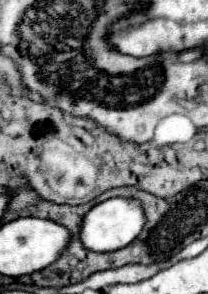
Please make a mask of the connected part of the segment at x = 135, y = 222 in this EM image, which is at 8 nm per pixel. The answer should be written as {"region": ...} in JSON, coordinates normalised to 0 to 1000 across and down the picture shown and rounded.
{"region":[[[529,673],[510,687],[462,694],[413,735],[394,762],[385,810],[423,850],[471,857],[538,857],[615,837],[702,769],[702,728],[683,707],[683,687],[654,673]]]}

